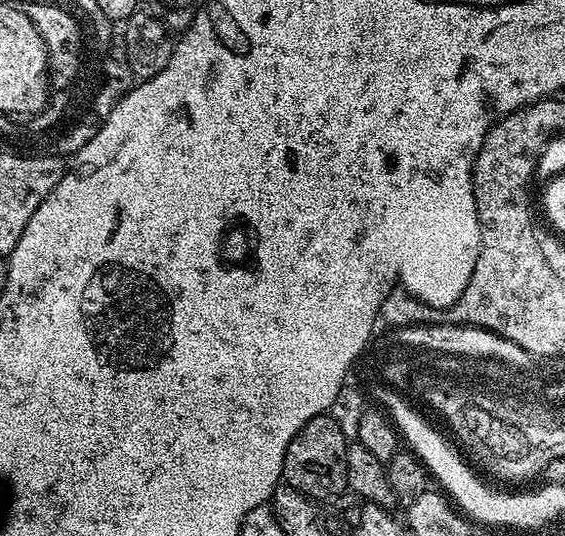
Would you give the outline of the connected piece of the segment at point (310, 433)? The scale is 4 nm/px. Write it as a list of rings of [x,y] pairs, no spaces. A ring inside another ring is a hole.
[[[331,415],[310,419],[296,432],[294,439],[290,439],[286,447],[283,484],[302,491],[302,495],[315,497],[318,501],[341,496],[348,489],[346,455],[349,444],[349,438],[344,437],[342,431],[338,431],[338,423],[334,423]]]

